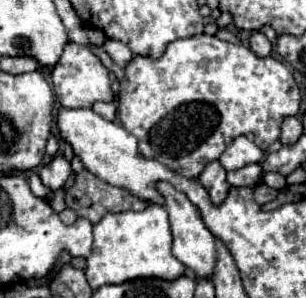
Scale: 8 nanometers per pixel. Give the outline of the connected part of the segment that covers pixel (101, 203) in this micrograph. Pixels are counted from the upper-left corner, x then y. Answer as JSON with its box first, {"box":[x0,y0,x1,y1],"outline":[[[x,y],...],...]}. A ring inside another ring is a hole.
{"box":[65,171,147,223],"outline":[[[81,171],[77,175],[75,185],[65,193],[65,203],[79,217],[89,219],[91,223],[97,223],[105,213],[119,213],[129,209],[141,211],[147,205],[127,189],[113,187],[89,171]]]}

